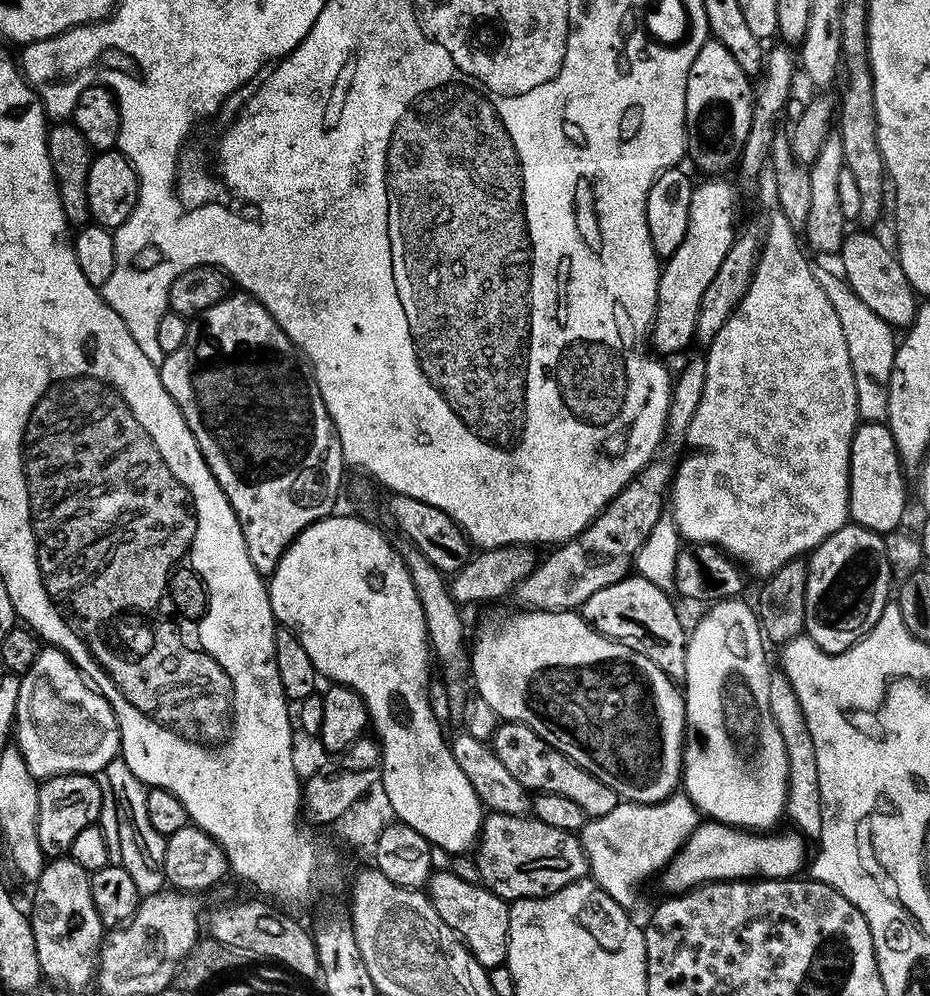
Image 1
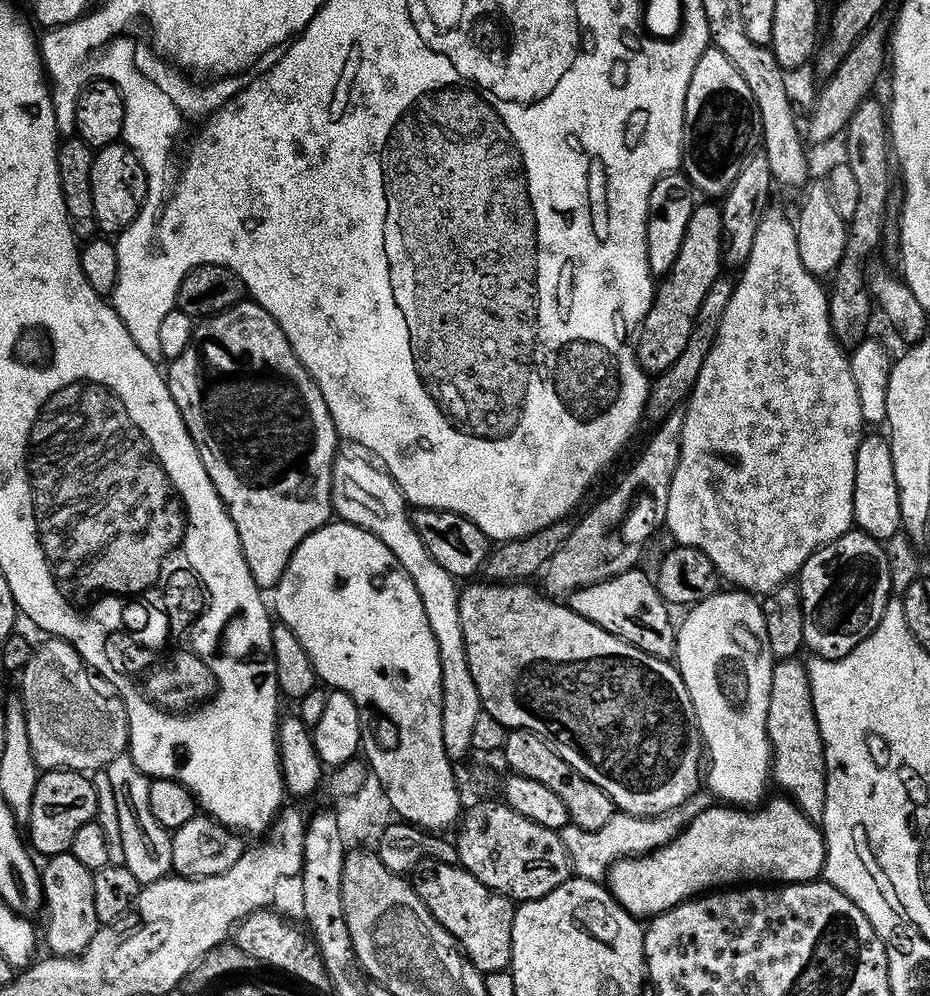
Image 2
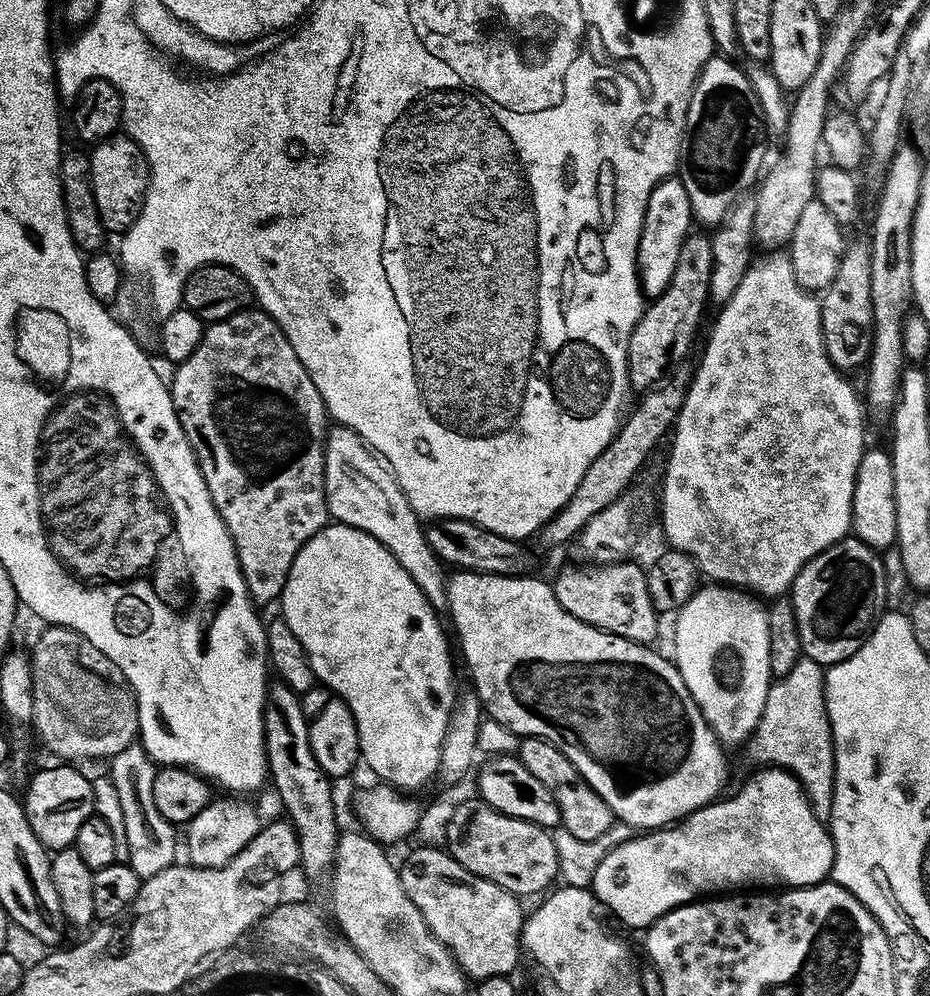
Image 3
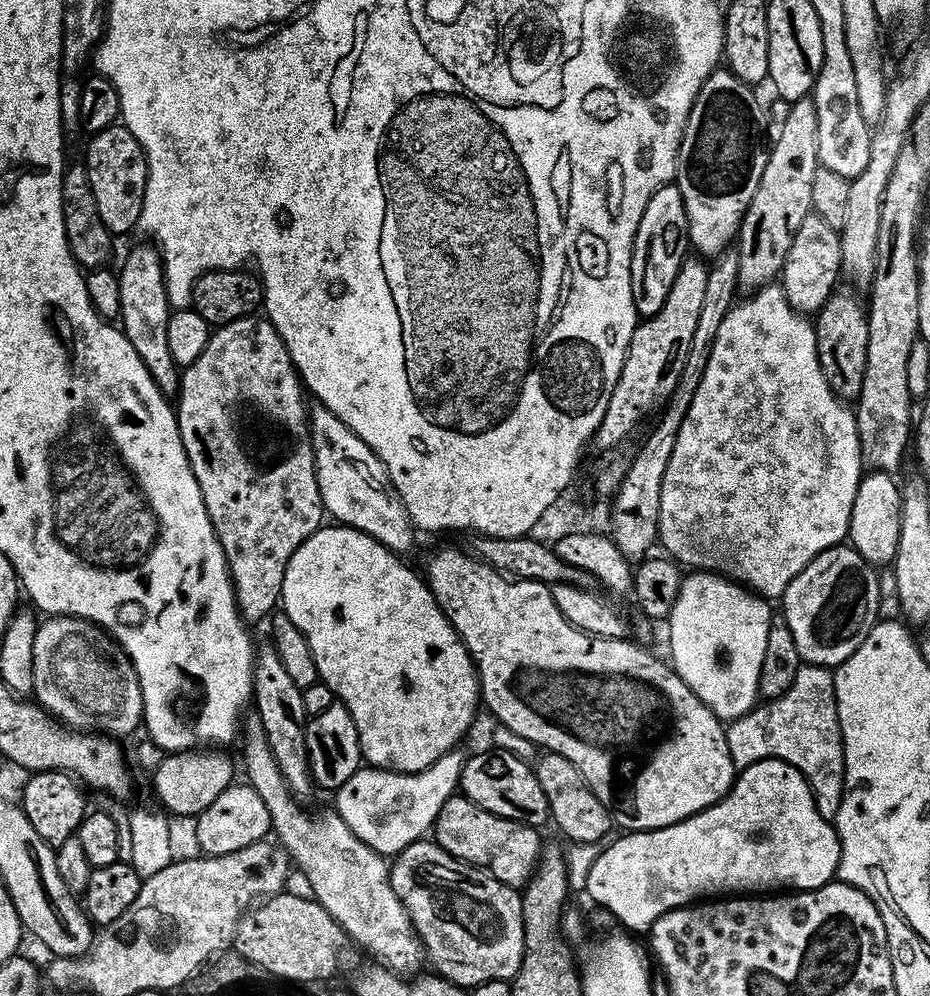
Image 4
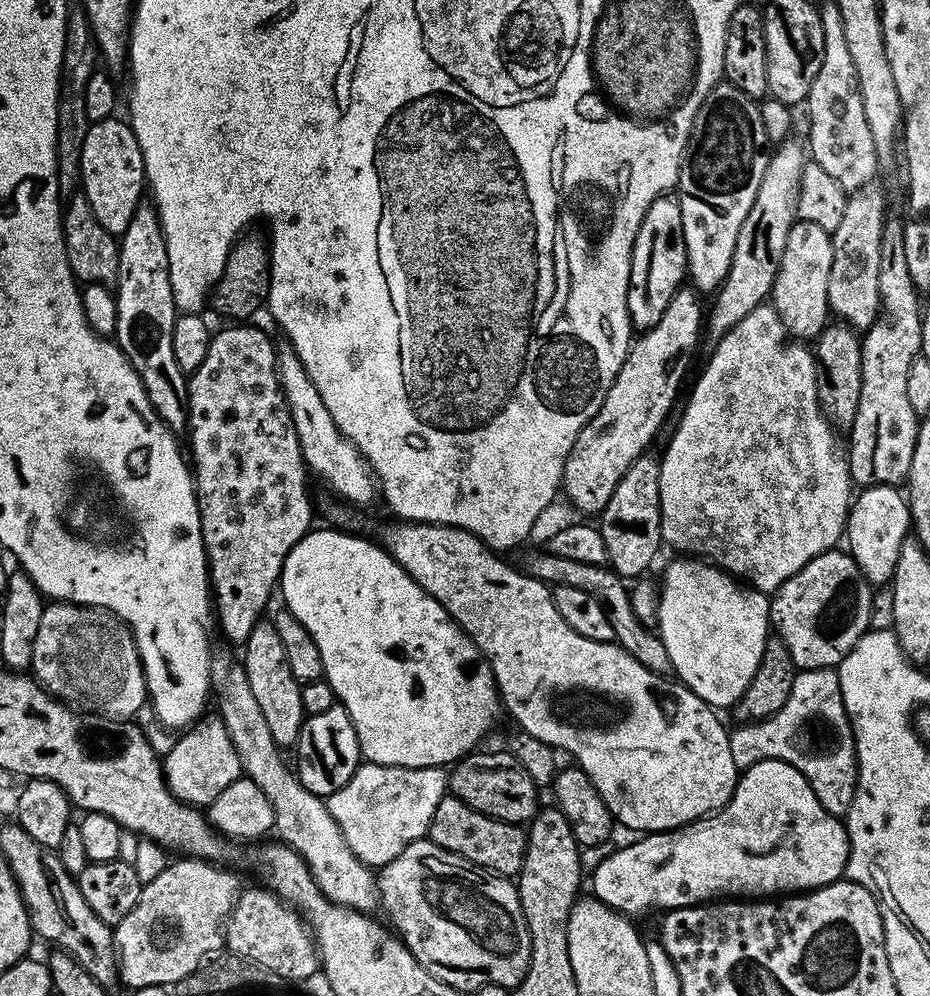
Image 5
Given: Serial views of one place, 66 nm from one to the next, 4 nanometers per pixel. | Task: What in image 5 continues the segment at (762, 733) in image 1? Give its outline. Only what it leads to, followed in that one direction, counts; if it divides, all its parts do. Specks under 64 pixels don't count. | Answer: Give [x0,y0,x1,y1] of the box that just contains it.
[655,558,770,710]

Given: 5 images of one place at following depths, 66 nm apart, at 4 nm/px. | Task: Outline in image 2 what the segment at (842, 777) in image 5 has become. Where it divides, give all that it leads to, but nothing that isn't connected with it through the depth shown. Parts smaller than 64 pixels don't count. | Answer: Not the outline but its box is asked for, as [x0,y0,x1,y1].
[767,658,825,825]

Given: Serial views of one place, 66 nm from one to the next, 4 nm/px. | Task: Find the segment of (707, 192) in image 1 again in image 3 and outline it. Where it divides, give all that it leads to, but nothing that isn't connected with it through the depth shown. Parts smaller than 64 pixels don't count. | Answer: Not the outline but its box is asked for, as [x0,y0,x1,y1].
[628,235,714,390]

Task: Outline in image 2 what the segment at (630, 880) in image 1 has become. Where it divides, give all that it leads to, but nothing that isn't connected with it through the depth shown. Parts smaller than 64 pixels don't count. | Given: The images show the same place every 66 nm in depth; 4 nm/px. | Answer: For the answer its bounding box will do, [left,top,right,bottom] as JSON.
[559,788,716,881]

